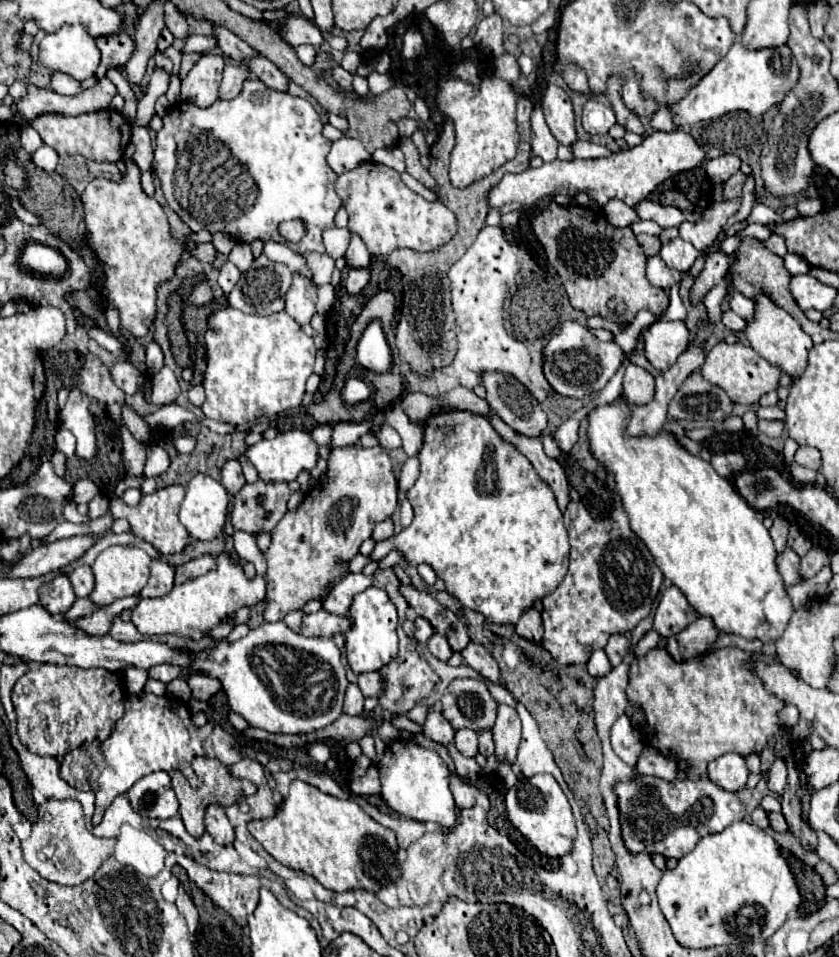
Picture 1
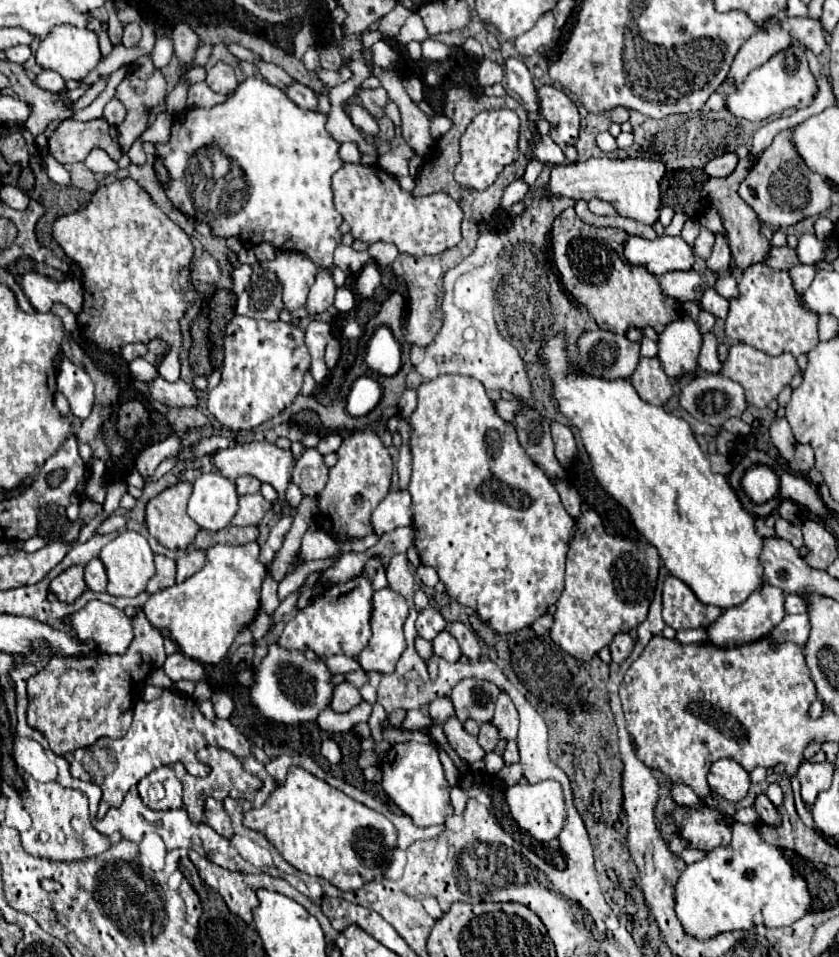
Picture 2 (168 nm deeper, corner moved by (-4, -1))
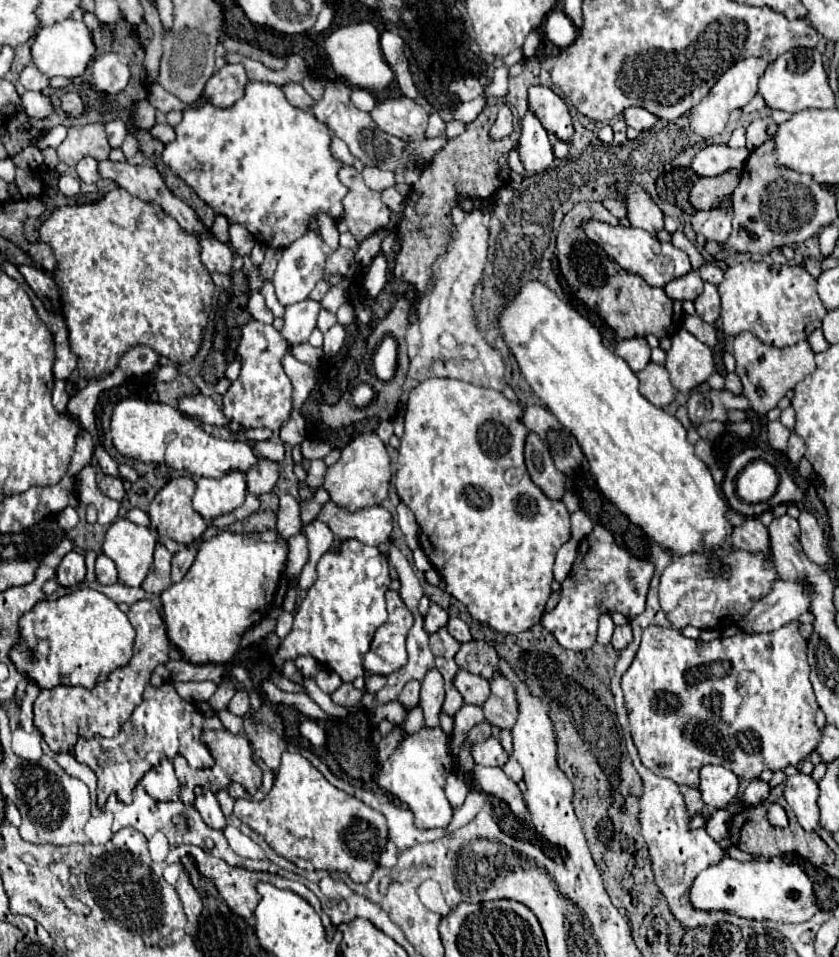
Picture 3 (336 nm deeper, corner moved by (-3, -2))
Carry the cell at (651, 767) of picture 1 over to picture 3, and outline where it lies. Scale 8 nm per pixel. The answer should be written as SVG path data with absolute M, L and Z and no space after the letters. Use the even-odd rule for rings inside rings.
M717 810L715 816L709 818L709 822L705 824L705 830L707 834L713 838L713 840L721 840L729 834L729 822L733 820L733 816L729 814L729 810Z

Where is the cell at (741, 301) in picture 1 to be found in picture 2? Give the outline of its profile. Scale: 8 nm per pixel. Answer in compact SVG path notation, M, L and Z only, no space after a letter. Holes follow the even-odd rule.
M732 275L718 277L718 279L716 279L714 289L716 289L722 297L726 297L726 299L734 297L734 293L738 293L738 289L736 289L736 277L732 277Z

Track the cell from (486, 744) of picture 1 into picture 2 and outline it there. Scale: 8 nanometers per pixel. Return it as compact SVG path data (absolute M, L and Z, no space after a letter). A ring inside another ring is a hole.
M482 723L482 725L480 725L478 743L482 745L482 749L486 749L486 751L494 751L498 739L500 739L500 737L498 737L498 729L494 729L492 723Z

